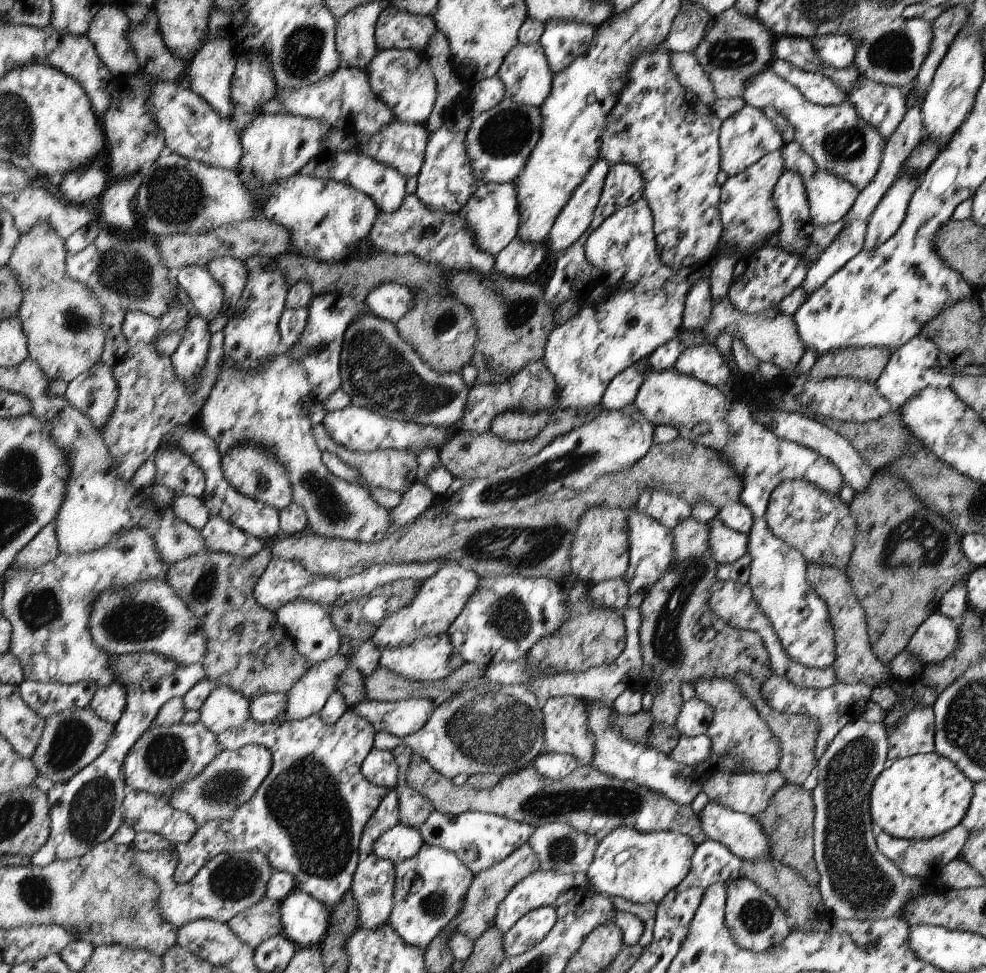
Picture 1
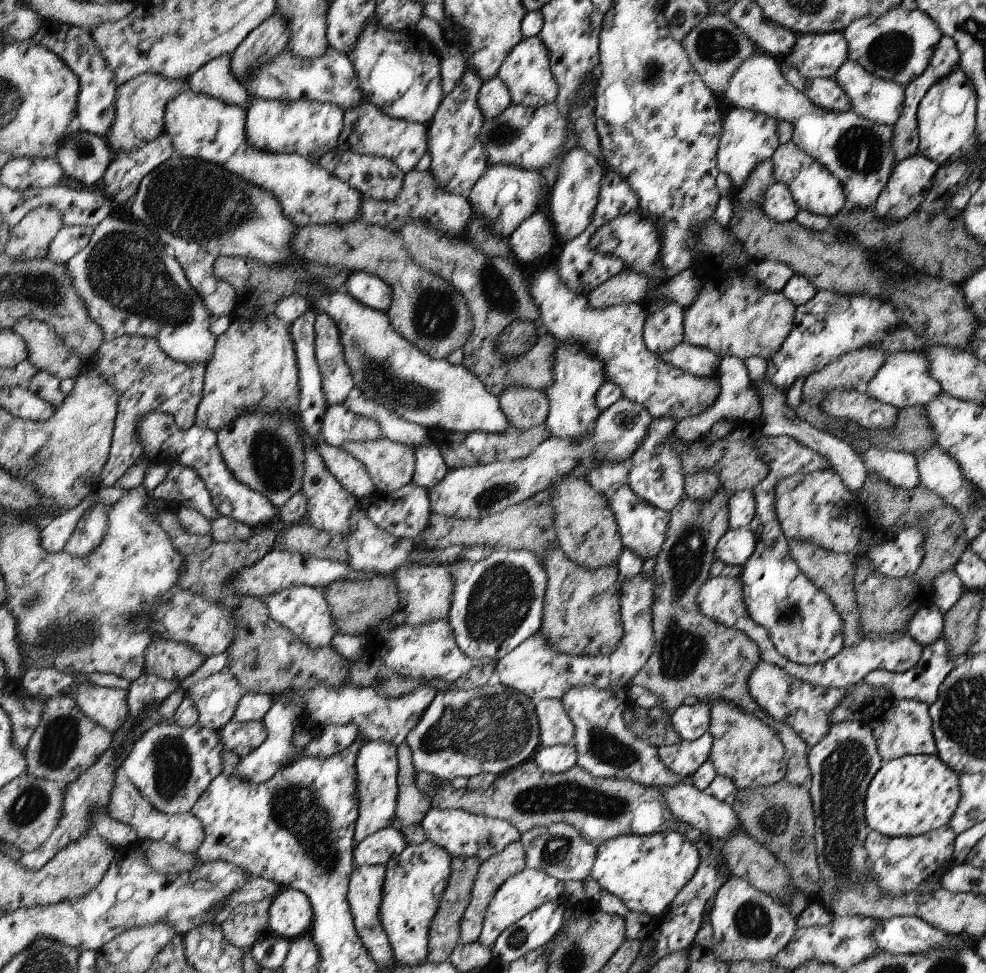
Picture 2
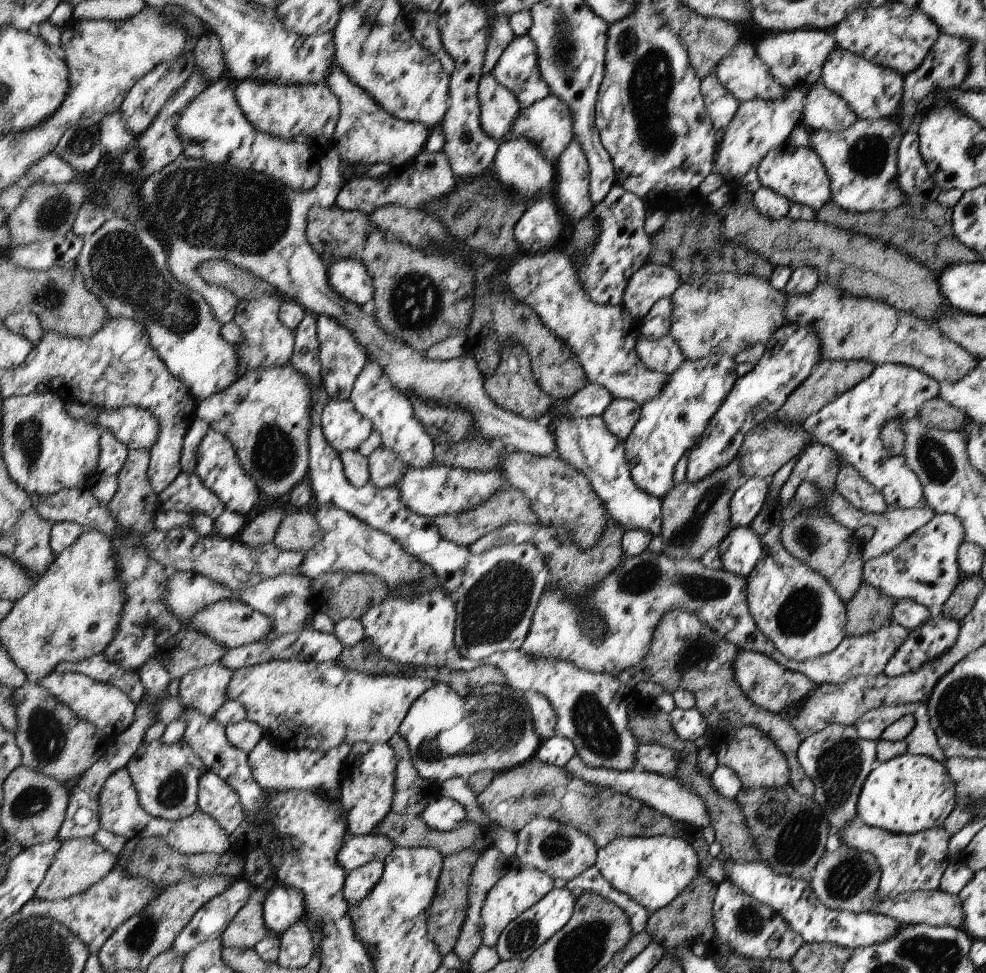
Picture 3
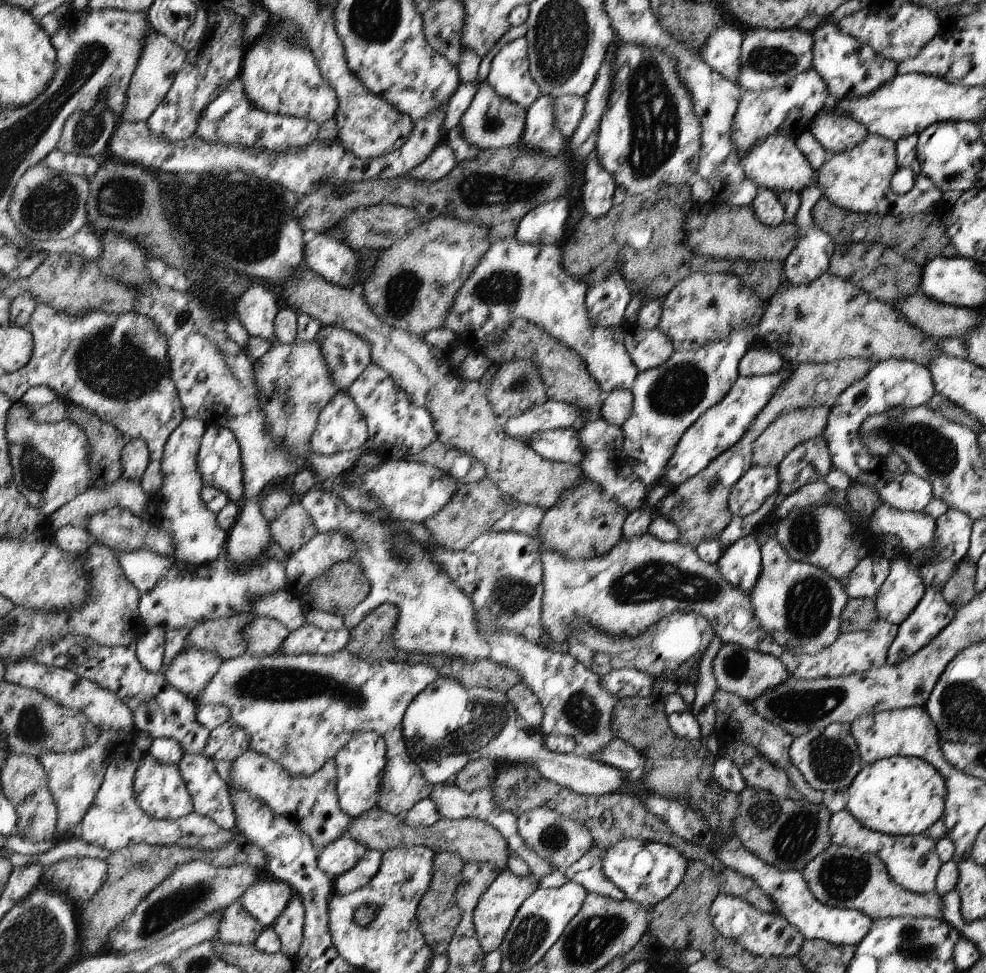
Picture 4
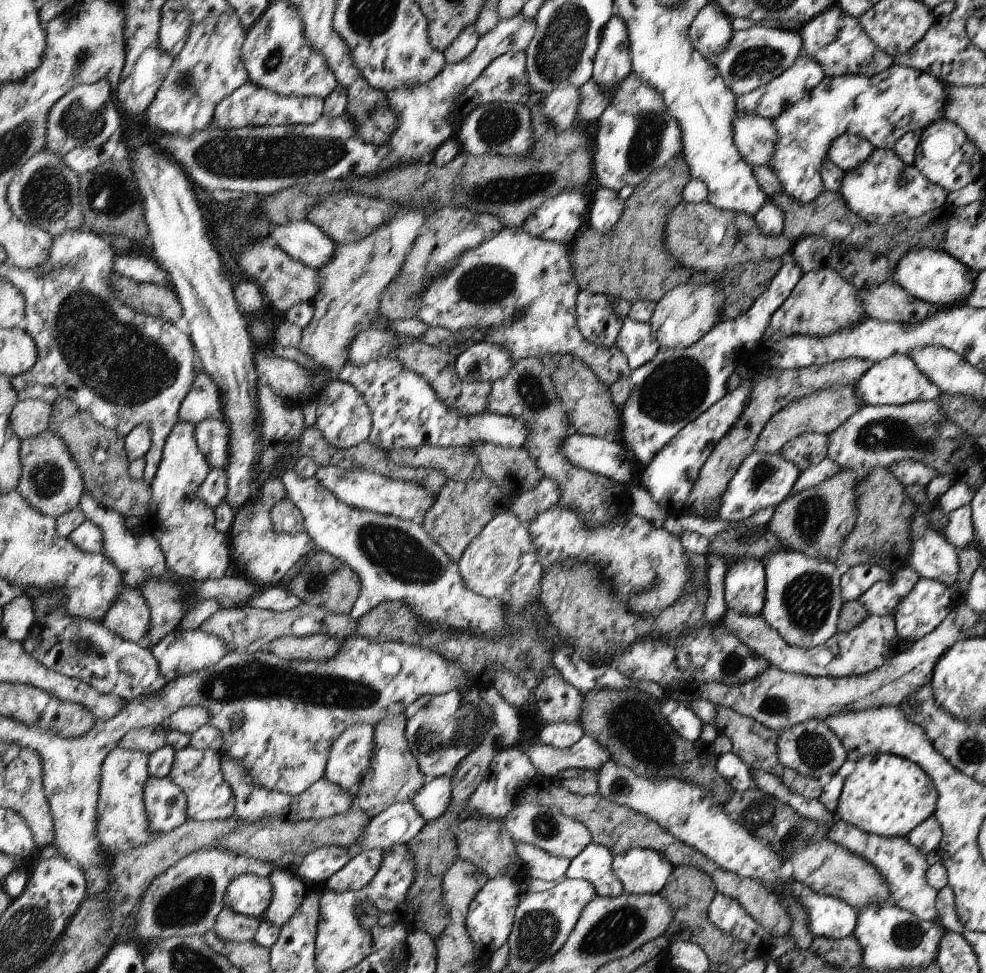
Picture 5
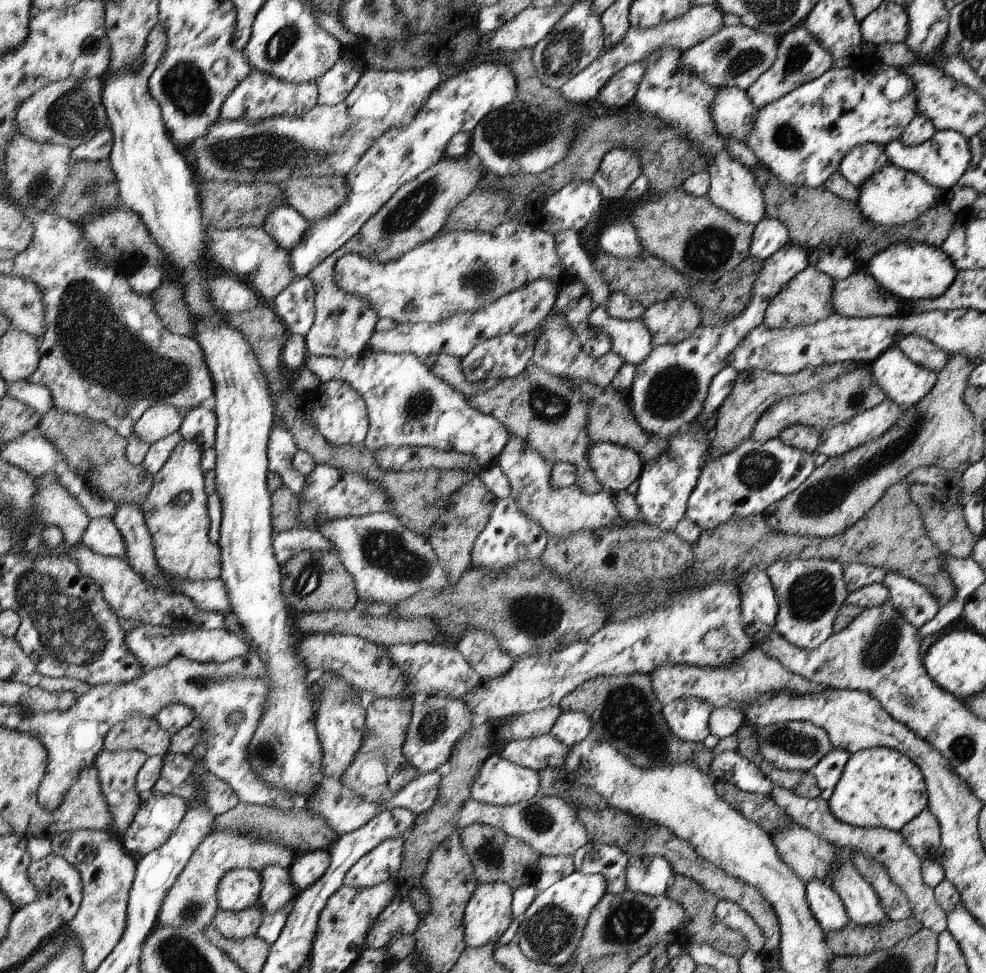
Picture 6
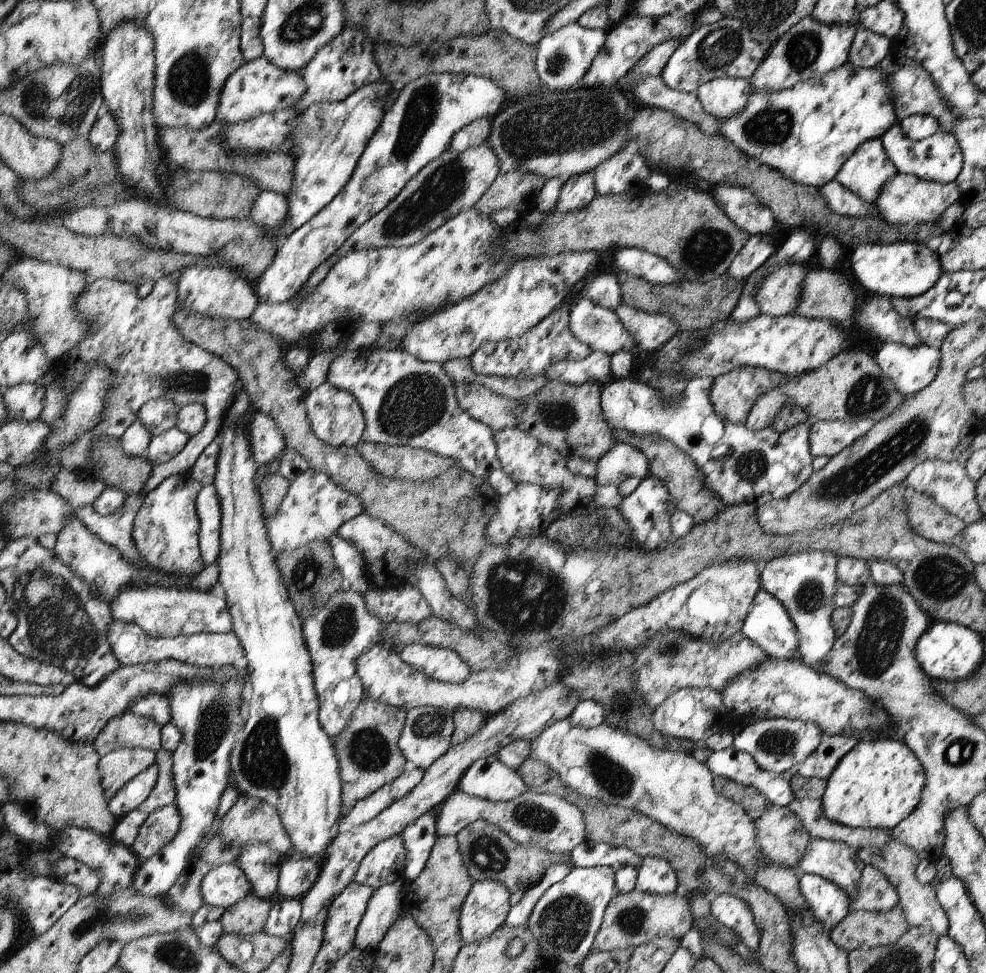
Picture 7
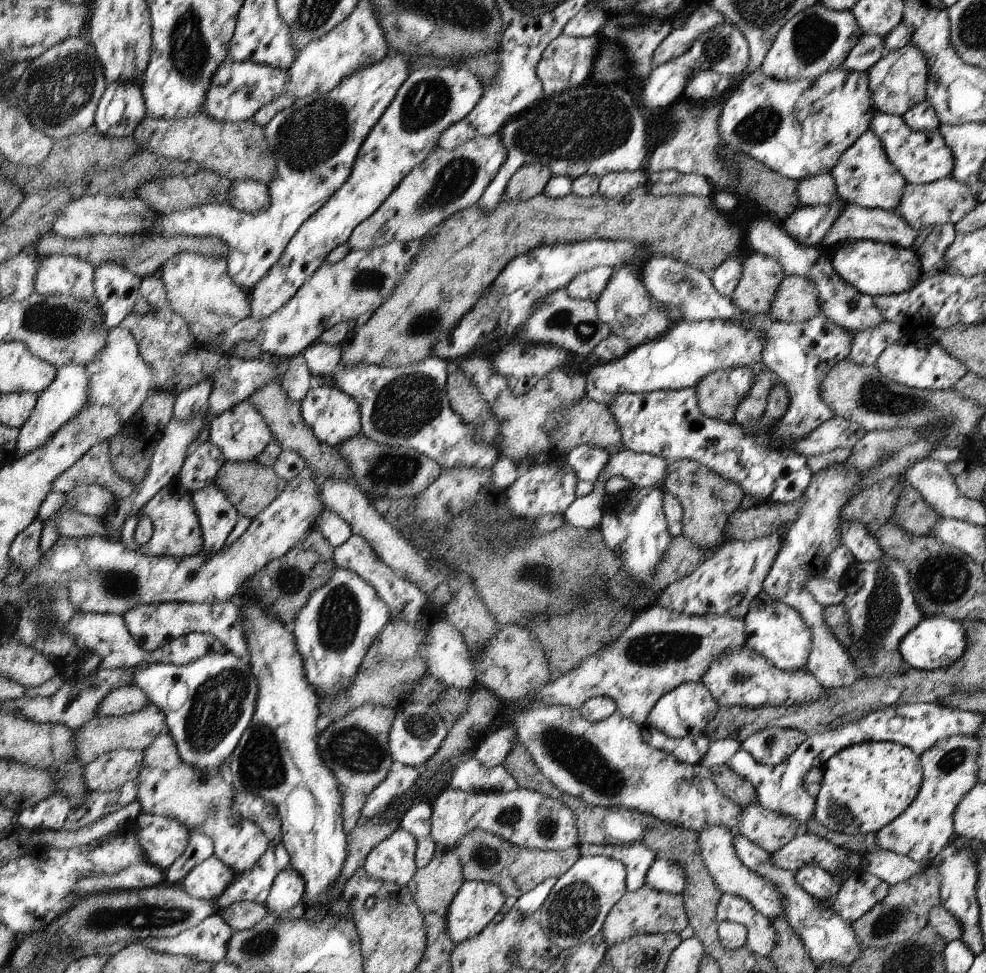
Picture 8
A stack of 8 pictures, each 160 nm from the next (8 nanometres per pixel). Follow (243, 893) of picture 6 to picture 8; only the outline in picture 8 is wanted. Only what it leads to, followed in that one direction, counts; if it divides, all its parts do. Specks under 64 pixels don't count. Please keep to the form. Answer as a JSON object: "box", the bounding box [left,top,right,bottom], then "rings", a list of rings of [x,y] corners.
{"box":[180,855,236,902],"rings":[[[212,855],[195,866],[180,884],[190,896],[214,902],[231,888],[236,877],[232,867]]]}

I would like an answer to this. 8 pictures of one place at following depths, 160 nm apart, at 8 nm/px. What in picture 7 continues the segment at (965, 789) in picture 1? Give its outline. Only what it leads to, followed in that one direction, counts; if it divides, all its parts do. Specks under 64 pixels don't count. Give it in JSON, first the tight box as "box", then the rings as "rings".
{"box":[821,739,927,831],"rings":[[[871,739],[860,741],[836,764],[826,781],[821,802],[830,822],[850,828],[892,831],[922,801],[927,774],[918,756],[902,740]]]}

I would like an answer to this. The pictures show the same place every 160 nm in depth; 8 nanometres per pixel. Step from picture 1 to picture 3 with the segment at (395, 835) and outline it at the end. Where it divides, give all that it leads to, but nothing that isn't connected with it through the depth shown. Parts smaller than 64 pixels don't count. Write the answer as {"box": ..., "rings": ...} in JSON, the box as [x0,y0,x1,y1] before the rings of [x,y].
{"box":[337,833,395,873],"rings":[[[370,833],[364,836],[350,836],[337,859],[349,873],[372,861],[386,861],[395,850],[394,842],[386,835]]]}

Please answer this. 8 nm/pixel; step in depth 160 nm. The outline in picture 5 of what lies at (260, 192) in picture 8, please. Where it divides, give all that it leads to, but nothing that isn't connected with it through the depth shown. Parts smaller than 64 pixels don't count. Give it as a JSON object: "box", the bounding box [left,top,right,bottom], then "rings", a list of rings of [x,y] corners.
{"box":[270,219,337,269],"rings":[[[309,219],[279,225],[270,232],[270,239],[292,258],[313,269],[322,269],[330,263],[337,250],[337,243]]]}

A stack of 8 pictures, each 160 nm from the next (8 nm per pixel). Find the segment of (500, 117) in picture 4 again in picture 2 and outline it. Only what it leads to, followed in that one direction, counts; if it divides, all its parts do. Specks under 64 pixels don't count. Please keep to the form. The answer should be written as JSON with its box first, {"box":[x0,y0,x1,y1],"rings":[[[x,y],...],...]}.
{"box":[477,77,512,119],"rings":[[[500,77],[482,83],[477,94],[477,105],[486,119],[498,117],[512,104],[510,88]]]}

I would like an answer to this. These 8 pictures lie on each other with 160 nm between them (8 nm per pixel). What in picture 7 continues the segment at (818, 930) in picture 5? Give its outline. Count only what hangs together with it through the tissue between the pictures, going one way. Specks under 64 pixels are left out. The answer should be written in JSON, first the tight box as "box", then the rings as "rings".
{"box":[799,873,851,929],"rings":[[[805,873],[799,878],[799,888],[808,902],[810,913],[829,929],[838,925],[851,912],[848,895],[830,880]]]}

